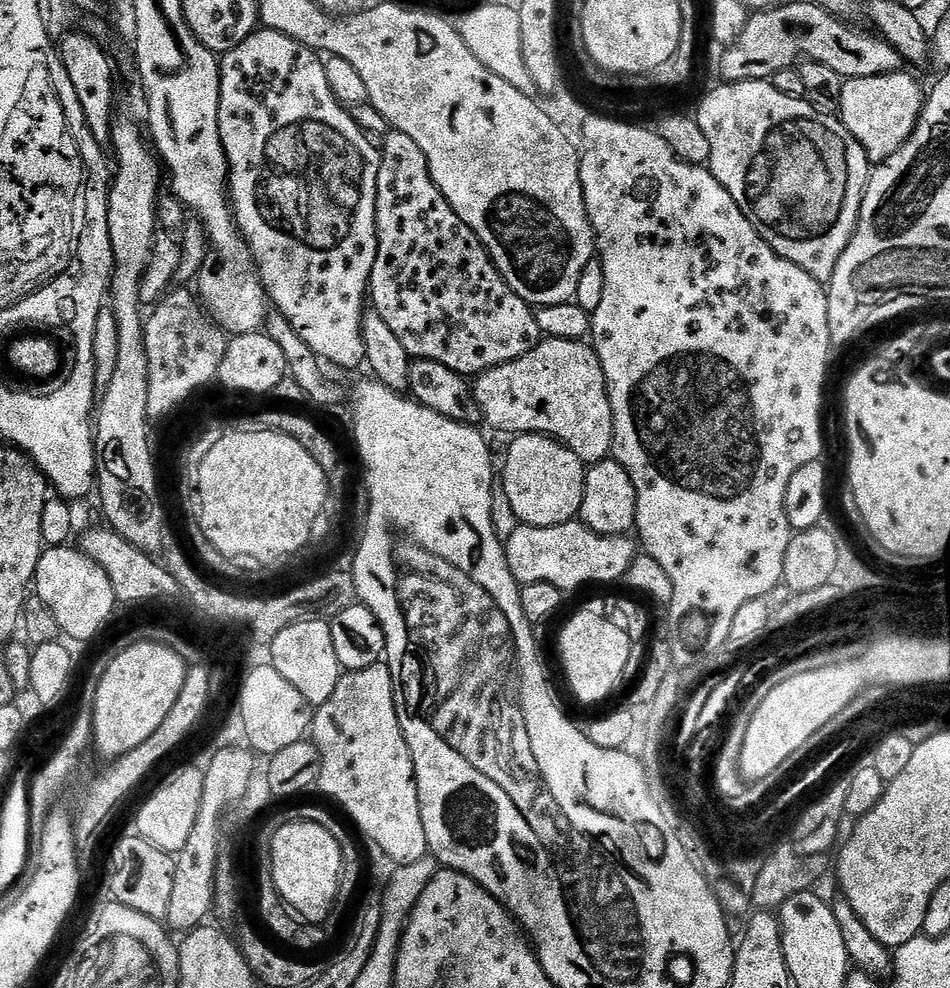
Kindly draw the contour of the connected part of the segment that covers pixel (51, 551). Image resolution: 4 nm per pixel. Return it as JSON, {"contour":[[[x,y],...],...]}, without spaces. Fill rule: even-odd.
{"contour":[[[76,546],[45,547],[41,551],[34,592],[42,598],[42,602],[46,602],[46,606],[50,606],[61,633],[65,637],[69,636],[69,641],[94,639],[111,618],[112,611],[118,608],[114,586],[110,586],[106,570],[102,570],[98,562],[94,562]]]}

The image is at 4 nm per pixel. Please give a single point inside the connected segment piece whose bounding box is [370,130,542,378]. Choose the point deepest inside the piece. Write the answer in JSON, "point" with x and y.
{"point":[433,283]}

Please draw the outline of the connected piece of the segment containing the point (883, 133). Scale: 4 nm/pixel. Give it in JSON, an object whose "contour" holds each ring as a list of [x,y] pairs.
{"contour":[[[906,72],[878,75],[874,78],[844,80],[838,107],[838,119],[866,150],[873,165],[882,164],[912,137],[920,120],[924,90]]]}

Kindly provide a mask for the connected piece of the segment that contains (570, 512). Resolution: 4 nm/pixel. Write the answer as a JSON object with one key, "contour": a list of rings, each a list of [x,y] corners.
{"contour":[[[520,434],[504,456],[502,487],[520,524],[545,528],[558,526],[580,515],[586,465],[568,447],[543,434]]]}

